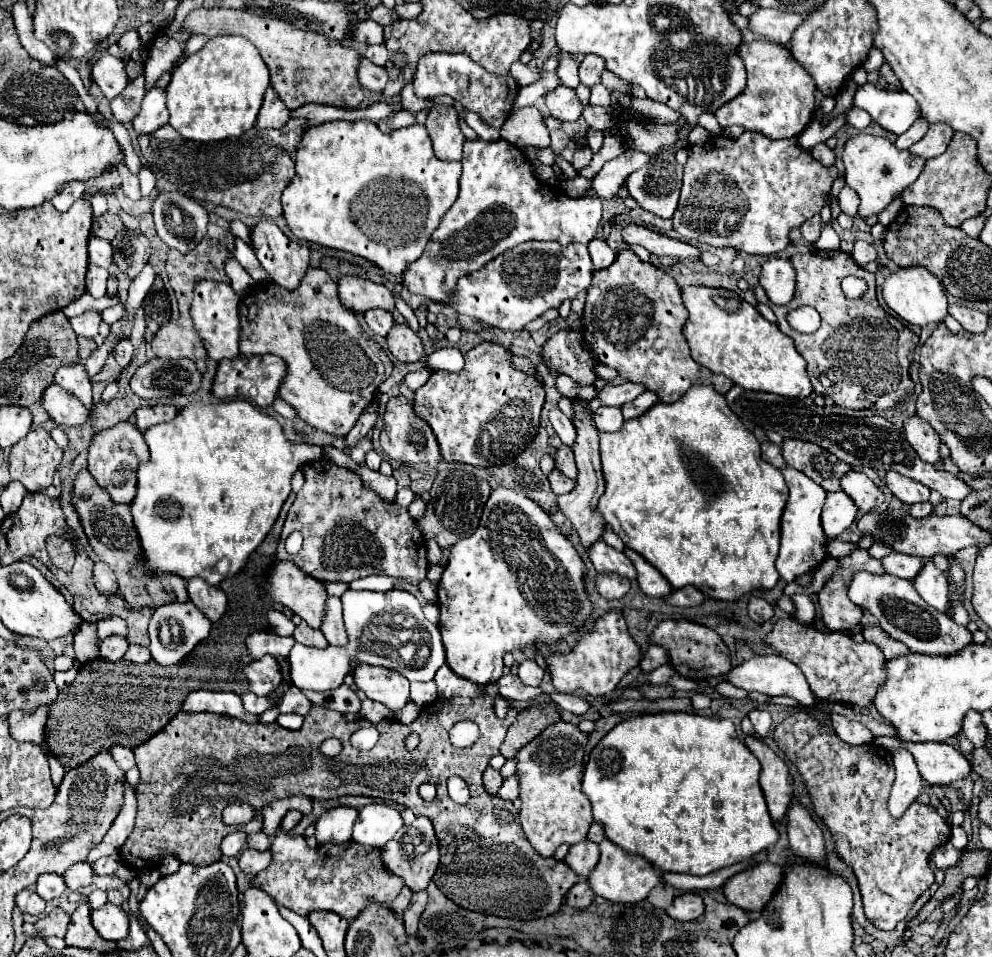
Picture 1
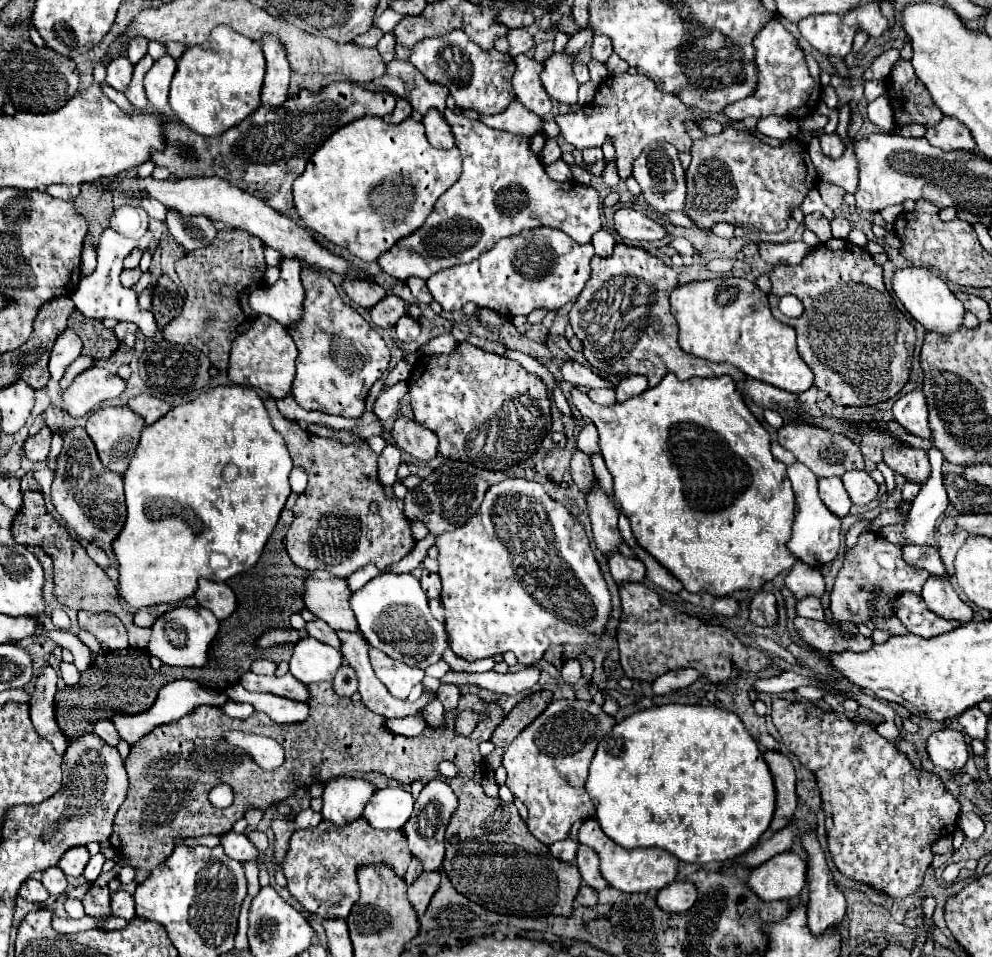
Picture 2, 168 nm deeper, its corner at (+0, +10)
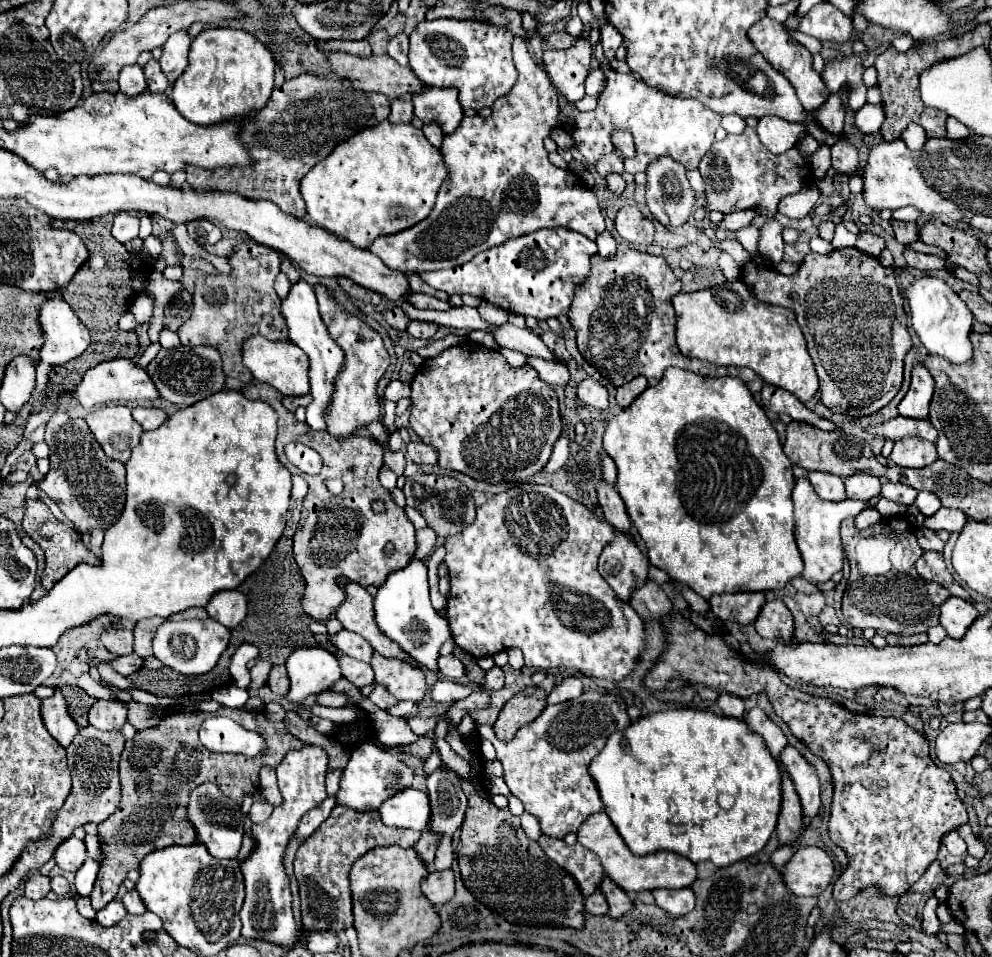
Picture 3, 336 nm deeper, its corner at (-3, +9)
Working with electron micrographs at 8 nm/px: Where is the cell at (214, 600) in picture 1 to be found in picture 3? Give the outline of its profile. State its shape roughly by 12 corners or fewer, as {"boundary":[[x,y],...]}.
{"boundary":[[220,591],[206,611],[224,627],[244,621],[248,603],[240,591]]}

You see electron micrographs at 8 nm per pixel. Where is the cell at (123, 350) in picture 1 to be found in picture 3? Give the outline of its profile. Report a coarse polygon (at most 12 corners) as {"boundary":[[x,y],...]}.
{"boundary":[[136,295],[130,311],[136,321],[148,323],[154,309],[152,295]]}

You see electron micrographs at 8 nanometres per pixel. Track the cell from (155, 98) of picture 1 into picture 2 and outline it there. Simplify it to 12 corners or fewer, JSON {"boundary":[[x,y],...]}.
{"boundary":[[167,54],[145,74],[153,110],[169,106],[169,84],[177,62]]}

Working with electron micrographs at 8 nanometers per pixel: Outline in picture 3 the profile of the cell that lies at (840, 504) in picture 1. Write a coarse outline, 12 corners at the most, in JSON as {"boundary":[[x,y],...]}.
{"boundary":[[810,471],[818,497],[842,501],[844,481],[832,473]]}

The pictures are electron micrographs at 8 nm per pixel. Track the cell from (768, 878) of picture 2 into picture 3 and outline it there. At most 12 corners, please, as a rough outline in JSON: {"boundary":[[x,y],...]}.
{"boundary":[[800,847],[782,869],[798,897],[832,883],[834,861],[822,847]]}

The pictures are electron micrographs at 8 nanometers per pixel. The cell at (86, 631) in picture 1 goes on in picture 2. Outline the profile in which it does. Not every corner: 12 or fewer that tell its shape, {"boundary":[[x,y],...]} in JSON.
{"boundary":[[39,668],[29,700],[35,732],[63,754],[69,740],[53,716],[57,672]]}

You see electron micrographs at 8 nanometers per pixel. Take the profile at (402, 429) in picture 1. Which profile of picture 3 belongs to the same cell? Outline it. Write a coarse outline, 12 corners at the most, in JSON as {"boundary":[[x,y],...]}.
{"boundary":[[410,441],[406,451],[416,465],[434,465],[436,449]]}

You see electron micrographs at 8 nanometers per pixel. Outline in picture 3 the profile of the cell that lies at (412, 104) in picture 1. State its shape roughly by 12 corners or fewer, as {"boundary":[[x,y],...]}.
{"boundary":[[456,89],[414,95],[414,115],[454,133],[464,119]]}

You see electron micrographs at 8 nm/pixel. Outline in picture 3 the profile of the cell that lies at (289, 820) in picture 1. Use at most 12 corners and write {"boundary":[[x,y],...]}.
{"boundary":[[260,769],[260,795],[274,807],[282,803],[276,771]]}

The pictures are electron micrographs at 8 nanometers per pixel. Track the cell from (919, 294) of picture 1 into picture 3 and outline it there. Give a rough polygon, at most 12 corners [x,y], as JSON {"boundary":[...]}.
{"boundary":[[942,279],[904,295],[930,355],[958,365],[974,353],[974,315]]}

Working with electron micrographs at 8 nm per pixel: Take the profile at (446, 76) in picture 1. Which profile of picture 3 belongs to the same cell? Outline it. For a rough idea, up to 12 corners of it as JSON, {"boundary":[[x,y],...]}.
{"boundary":[[476,19],[422,21],[410,69],[460,103],[516,83],[514,35]]}

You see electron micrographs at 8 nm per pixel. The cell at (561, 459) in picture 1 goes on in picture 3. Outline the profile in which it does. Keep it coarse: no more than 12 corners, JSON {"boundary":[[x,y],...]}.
{"boundary":[[608,483],[598,485],[598,501],[608,523],[634,535],[622,497]]}

